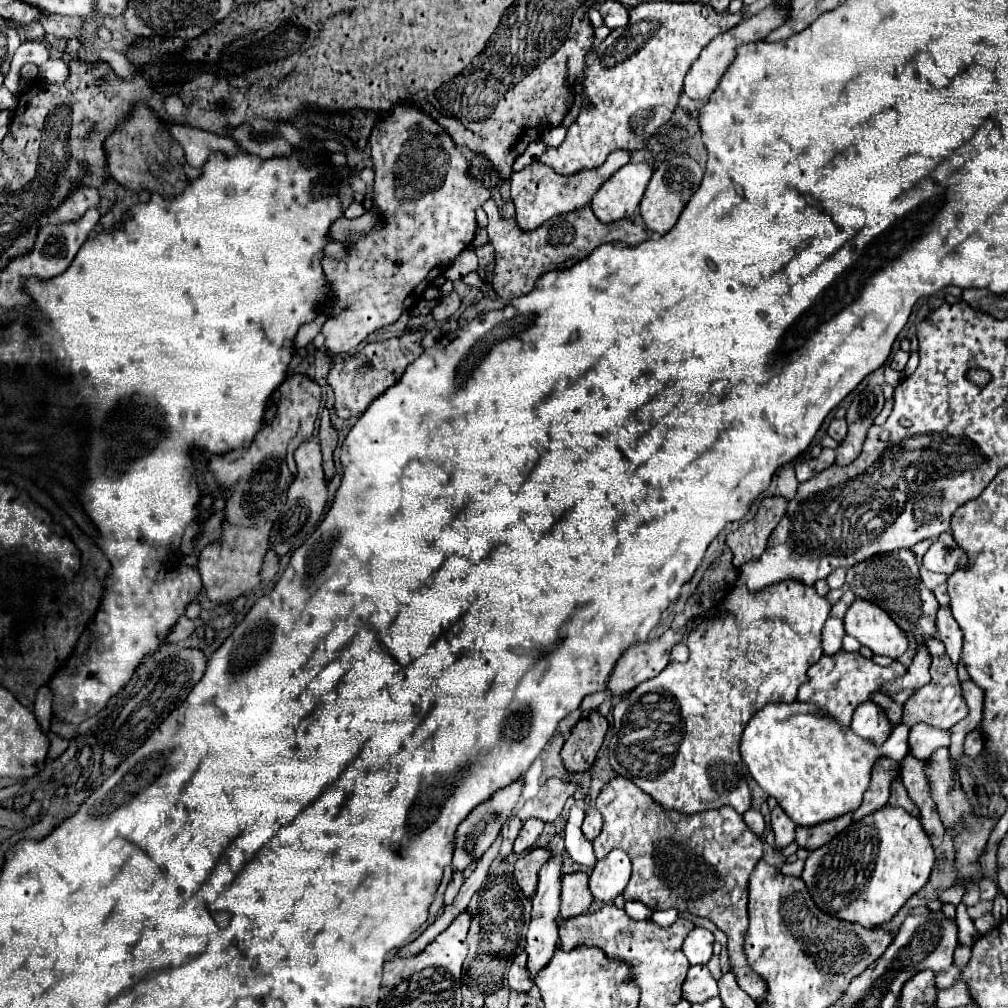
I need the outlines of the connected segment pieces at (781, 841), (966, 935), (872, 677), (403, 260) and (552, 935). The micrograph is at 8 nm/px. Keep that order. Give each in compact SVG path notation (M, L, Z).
M781 807L771 811L771 827L775 833L775 851L783 851L789 843L795 841L795 823L785 815Z
M963 903L957 905L957 927L959 927L959 941L963 945L973 945L977 941L979 933L975 929L971 917L967 915L967 907Z
M839 651L833 657L823 655L811 669L809 669L809 681L799 687L799 701L805 703L815 703L821 705L831 717L837 719L839 725L849 727L851 725L851 715L855 707L863 701L869 701L869 695L875 691L881 691L881 685L887 681L893 681L901 677L907 671L905 665L899 661L893 661L889 667L881 667L873 663L873 659L863 657L861 653L847 653Z
M397 103L397 105L393 105L391 111L385 111L385 113L381 113L381 115L383 115L383 119L381 119L381 121L375 125L375 129L371 131L369 145L371 145L371 161L373 161L373 169L375 169L375 183L373 183L375 195L373 195L373 201L375 201L377 209L381 211L381 215L385 217L385 229L373 231L373 233L365 235L361 241L353 243L353 245L349 247L349 257L345 257L345 259L341 259L341 261L337 261L337 259L323 259L323 261L321 261L321 263L323 263L323 271L325 271L325 275L327 275L327 281L329 281L331 289L333 289L333 297L331 297L331 301L329 301L329 309L333 309L333 315L331 315L331 319L329 319L329 321L323 325L323 329L321 329L321 333L323 333L325 339L327 339L327 341L325 341L325 347L327 347L327 351L331 351L331 353L349 353L349 351L355 349L367 335L371 335L371 333L377 331L377 329L383 329L385 325L395 323L395 321L401 317L403 311L411 309L411 307L423 297L423 291L449 267L449 263L453 263L455 257L457 257L463 249L467 249L467 247L473 243L473 237L475 237L475 231L477 231L475 209L477 209L479 205L483 205L483 203L491 197L491 195L489 195L489 189L483 187L483 183L479 183L479 181L475 181L473 177L469 177L469 161L465 159L465 155L461 153L461 149L453 143L453 139L449 137L449 133L447 133L431 115L423 113L419 107L415 107L415 105L411 105L411 103Z
M563 853L553 855L539 871L539 885L537 893L533 897L533 917L527 933L527 947L525 951L529 953L529 971L531 977L535 977L553 957L555 949L559 947L559 935L557 935L557 917L559 917L559 897L561 897L561 865L563 865Z

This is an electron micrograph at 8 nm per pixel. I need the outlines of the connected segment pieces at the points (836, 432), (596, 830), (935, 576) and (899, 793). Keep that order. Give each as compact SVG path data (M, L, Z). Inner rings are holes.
M833 419L833 421L829 423L829 427L827 427L827 433L829 433L837 443L841 443L841 441L845 439L845 435L847 435L847 423L845 423L845 419Z
M589 809L585 813L585 821L583 821L583 835L593 841L599 833L601 833L601 825L603 825L603 819L601 819L601 813L597 809Z
M921 567L921 579L923 579L923 583L925 583L929 589L935 589L937 585L941 585L941 583L947 581L947 575L943 575L943 573L931 573L931 571L927 571L925 567Z
M897 777L897 779L893 781L893 785L891 785L891 797L889 797L889 805L891 805L891 807L903 807L903 809L907 809L907 811L909 811L913 817L921 819L919 809L917 809L917 805L911 801L911 797L907 795L907 789L905 789L905 785L903 785L901 777Z

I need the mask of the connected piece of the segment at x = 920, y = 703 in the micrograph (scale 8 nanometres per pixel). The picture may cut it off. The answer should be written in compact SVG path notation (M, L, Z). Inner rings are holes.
M949 655L943 657L933 657L931 663L931 683L921 687L919 691L913 693L913 697L909 699L909 703L903 705L903 717L901 717L901 725L905 727L913 727L917 723L927 723L935 729L951 729L955 723L959 723L959 719L967 717L967 705L965 699L961 695L961 683L957 679L957 671L953 669Z

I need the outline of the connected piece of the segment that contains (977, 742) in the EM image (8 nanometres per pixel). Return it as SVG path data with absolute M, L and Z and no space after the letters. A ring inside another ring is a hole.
M975 729L975 731L971 731L969 735L967 735L967 739L965 739L965 755L967 757L977 757L977 755L981 755L981 751L985 749L985 739L983 739L983 735Z

